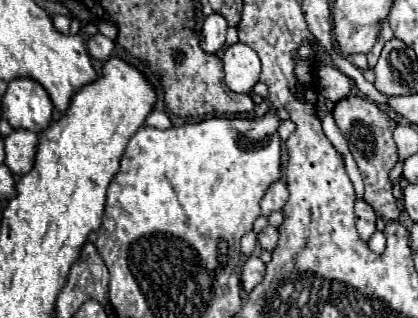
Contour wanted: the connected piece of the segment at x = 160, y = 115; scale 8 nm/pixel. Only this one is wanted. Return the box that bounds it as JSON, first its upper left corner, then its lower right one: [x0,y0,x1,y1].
[148,112,172,128]

